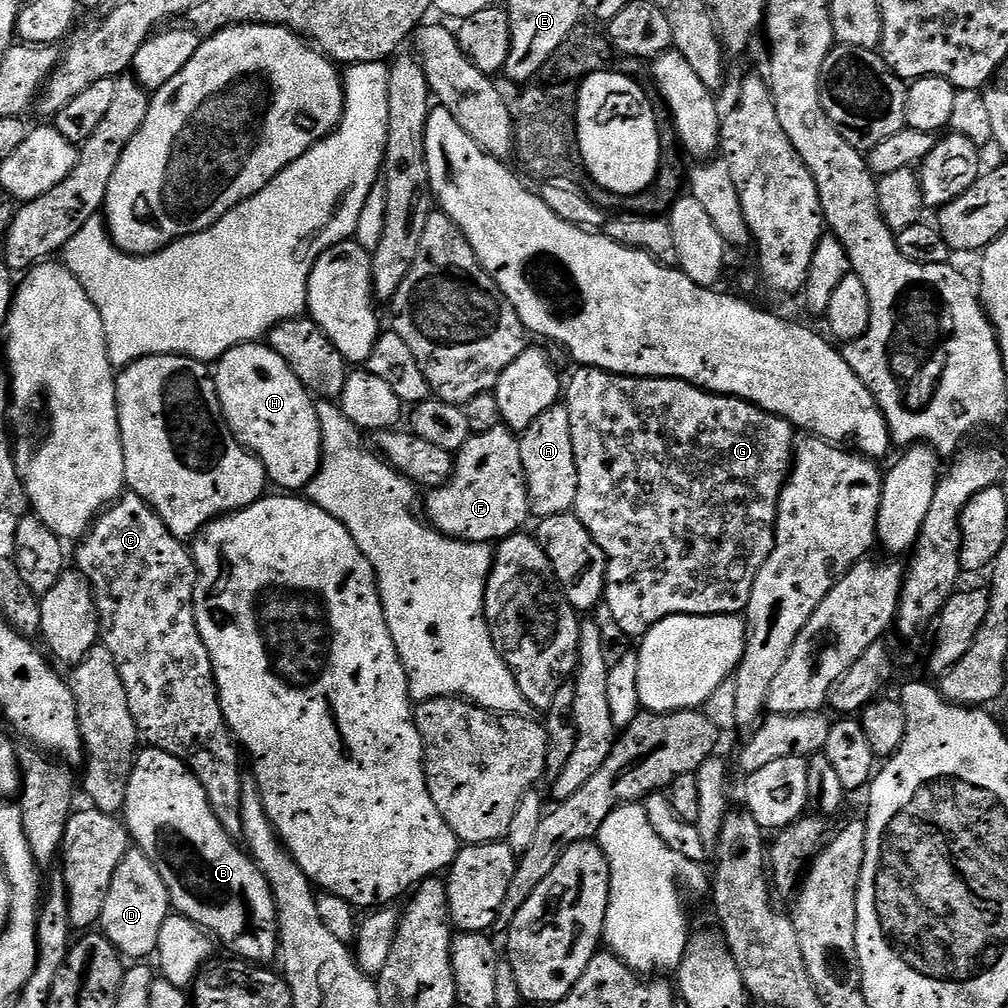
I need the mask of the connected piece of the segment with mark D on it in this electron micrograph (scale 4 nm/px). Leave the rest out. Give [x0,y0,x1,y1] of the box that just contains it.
[99,847,170,962]

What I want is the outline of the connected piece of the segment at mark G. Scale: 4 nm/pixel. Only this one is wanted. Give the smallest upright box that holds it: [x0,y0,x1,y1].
[566,366,794,638]

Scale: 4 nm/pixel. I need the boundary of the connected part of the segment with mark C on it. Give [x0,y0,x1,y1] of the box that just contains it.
[75,490,246,837]

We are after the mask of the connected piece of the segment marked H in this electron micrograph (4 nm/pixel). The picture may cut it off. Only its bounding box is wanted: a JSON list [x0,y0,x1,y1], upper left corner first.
[214,342,324,494]

